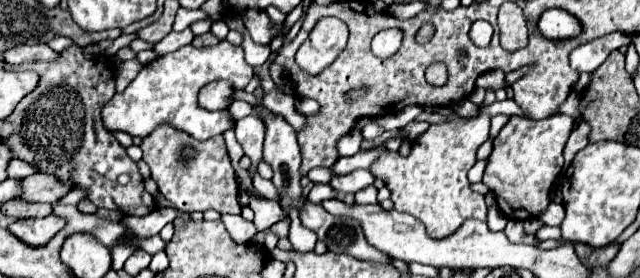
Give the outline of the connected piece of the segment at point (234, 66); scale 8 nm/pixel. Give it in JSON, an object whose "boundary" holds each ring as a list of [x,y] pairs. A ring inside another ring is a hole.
{"boundary":[[[228,40],[204,48],[194,48],[192,44],[188,44],[172,54],[160,56],[154,62],[142,66],[142,70],[130,82],[130,86],[122,94],[116,94],[104,106],[104,110],[101,110],[102,120],[108,130],[124,130],[130,136],[140,138],[148,136],[158,124],[168,122],[198,140],[208,140],[228,130],[230,122],[224,110],[202,110],[196,100],[198,90],[214,80],[226,80],[231,82],[235,89],[244,90],[253,76],[254,70],[244,60],[242,46],[234,46]]]}

